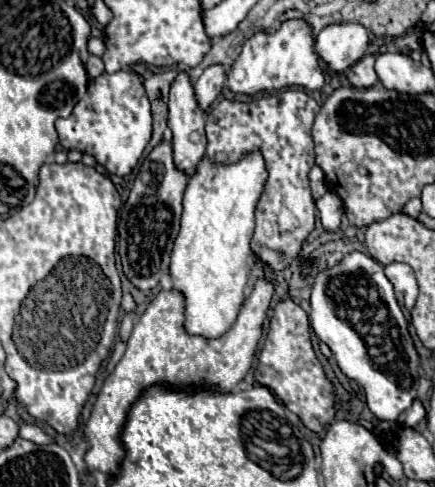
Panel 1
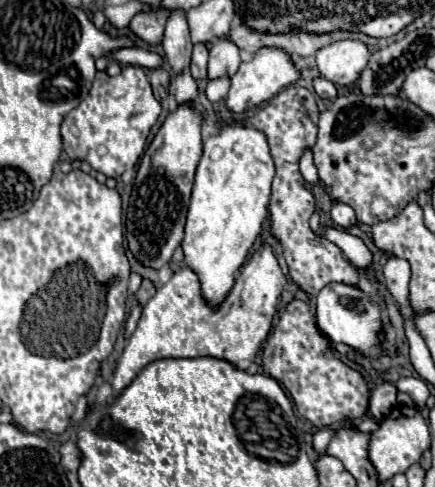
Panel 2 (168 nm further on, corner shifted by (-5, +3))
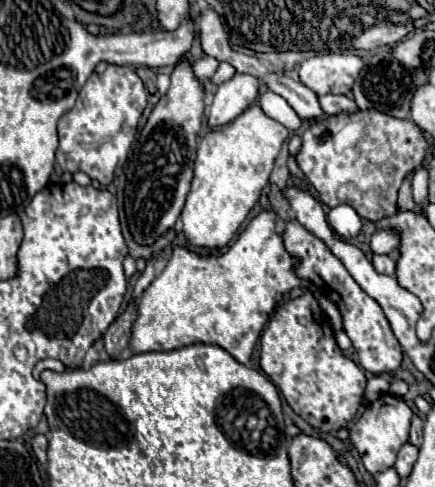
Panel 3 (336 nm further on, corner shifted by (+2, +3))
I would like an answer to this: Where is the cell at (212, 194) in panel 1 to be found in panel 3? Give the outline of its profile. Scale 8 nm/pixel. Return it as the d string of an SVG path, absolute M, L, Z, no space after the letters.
M253 105L235 121L211 129L201 139L195 159L195 175L181 211L183 235L193 247L207 251L221 249L235 237L253 205L259 201L261 189L269 181L275 157L287 137L287 127L267 117L259 105Z

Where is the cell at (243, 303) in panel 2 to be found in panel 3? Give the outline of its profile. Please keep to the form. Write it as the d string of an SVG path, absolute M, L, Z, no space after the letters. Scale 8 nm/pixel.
M263 211L259 213L247 229L239 235L239 239L217 257L201 257L189 249L175 247L173 257L169 259L165 271L153 279L153 283L145 289L143 297L137 305L137 319L131 327L129 347L133 353L149 353L149 351L173 351L185 345L207 343L217 345L231 353L239 363L247 363L257 339L265 323L269 321L269 313L275 309L277 301L293 287L307 287L307 281L301 281L293 273L295 259L285 251L281 235L275 233L275 213Z

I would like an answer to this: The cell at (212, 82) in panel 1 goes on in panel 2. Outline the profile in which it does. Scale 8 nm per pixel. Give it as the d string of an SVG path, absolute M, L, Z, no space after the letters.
M220 37L210 45L208 77L232 77L240 65L240 51L228 37Z

